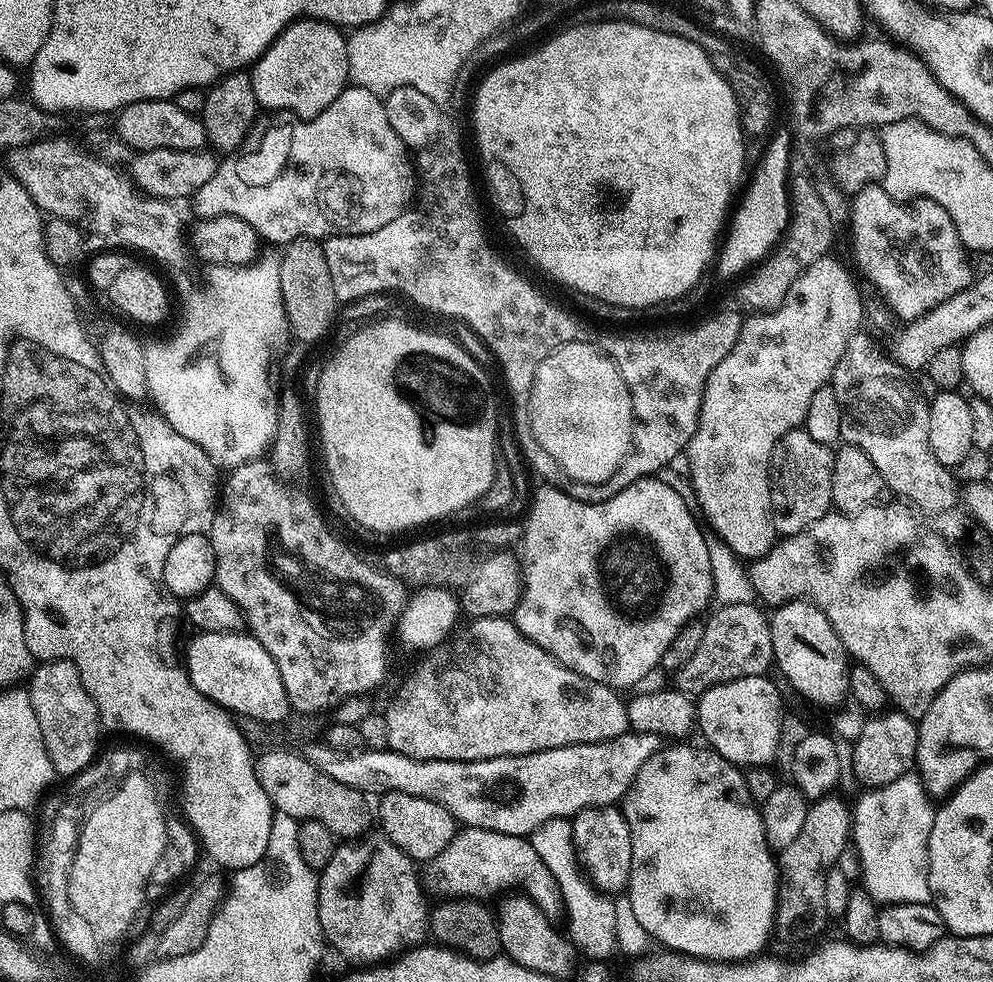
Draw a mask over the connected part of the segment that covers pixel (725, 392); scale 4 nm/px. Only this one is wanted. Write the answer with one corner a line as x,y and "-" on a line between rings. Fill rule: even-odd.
832,254
826,255
818,262
814,262
806,271
800,273
800,276
794,282
794,286
790,286
788,297
782,302
782,306
778,306
773,312
749,315
749,320
747,317
740,325
738,342
734,342
730,354
726,354
726,358
708,375
708,381
704,387
704,397
702,398
702,406
700,407
700,426
697,428
696,433
693,434
692,440
688,443
686,449
688,472
692,475
692,488
696,491
694,500
695,503
702,506
707,527
711,529
711,531
716,532
717,535
724,540
726,546
744,562
751,562
763,558
770,549
772,549
773,544
775,544
778,539
776,528
772,525
772,517
774,515
774,507
772,508
774,484
770,479
770,465
773,463
774,453
777,451
780,439
782,439
791,428
799,428
803,425
804,419
806,418
806,406
810,406
810,398
814,398
814,394
817,390
825,387
825,385
831,381
834,366
838,362
838,358
842,358
842,354
846,350
846,342
850,342
850,338
855,332
861,331
863,324
860,323
865,323
866,320
865,301
860,301
860,292
856,289
856,284
852,281
851,274
848,273
834,257
835,255
-
807,356
808,372
800,372
799,364
802,363

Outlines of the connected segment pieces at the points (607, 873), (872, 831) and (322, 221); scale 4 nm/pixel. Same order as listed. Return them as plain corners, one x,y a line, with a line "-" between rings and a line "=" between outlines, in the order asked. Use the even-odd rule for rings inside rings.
616,806
583,808
571,817
570,823
576,854
580,857
580,866
584,870
585,876
605,894
623,893
628,887
628,879
632,873
632,837
630,836
630,826
626,822
623,811
=
909,774
902,778
894,778
894,782
886,782
881,788
868,788
857,798
856,804
852,808
852,826
850,829
850,840
860,859
861,872
859,879
864,882
862,884
863,891
867,892
877,905
885,904
926,904
931,901
932,891
930,890
930,878
928,877
928,843
930,842
930,830
934,826
934,818
936,817
936,808
934,807
933,797
929,796
928,791
924,789
924,783
920,781
919,775
=
349,86
345,88
342,94
338,94
338,98
334,98
334,102
330,102
330,106
326,106
326,110
322,110
320,116
316,116
313,120
300,118
292,123
296,124
274,125
257,142
256,153
252,156
256,168
243,168
236,160
221,159
217,166
217,172
210,178
210,182
206,182
201,189
198,189
190,197
190,205
192,204
193,210
197,212
195,215
201,220
209,220
219,216
237,216
242,218
242,222
250,222
250,226
254,226
254,230
260,235
261,241
268,243
269,240
272,244
285,246
292,240
301,239
303,236
315,238
357,236
358,234
370,234
374,230
382,230
382,226
386,226
386,222
394,222
394,218
398,218
406,210
406,206
413,203
414,189
418,184
417,177
414,175
414,160
411,155
406,154
402,138
398,138
394,126
390,126
390,118
386,118
384,100
377,93
365,88

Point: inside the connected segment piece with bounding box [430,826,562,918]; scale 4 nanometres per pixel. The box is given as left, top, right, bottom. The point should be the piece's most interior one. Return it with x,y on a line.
478,862

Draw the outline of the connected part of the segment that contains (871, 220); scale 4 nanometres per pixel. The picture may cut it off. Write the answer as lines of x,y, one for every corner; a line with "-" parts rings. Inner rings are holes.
879,183
872,184
862,189
851,197
851,223
852,246
861,268
868,274
869,280
876,286
882,295
888,296
892,288
900,297
896,304
904,308
900,312
901,321
916,320
929,308
946,302
954,294
967,288
974,279
974,272
968,269
964,261
966,249
960,243
954,222
942,206
938,206
933,200
917,200
915,202
901,202
892,200
890,194
-
892,268
896,271
896,280
892,284

